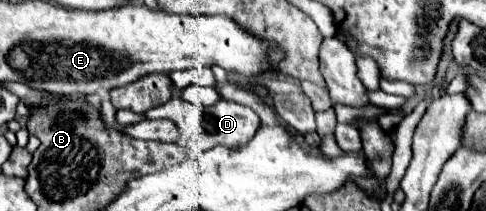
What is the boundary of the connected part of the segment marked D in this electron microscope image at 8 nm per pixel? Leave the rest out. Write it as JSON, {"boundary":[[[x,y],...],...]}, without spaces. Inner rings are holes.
{"boundary":[[[173,95],[167,103],[155,107],[155,109],[149,109],[143,115],[145,115],[145,119],[169,119],[169,121],[173,121],[179,129],[177,147],[181,147],[187,157],[195,157],[197,153],[203,153],[215,145],[241,149],[243,145],[249,143],[249,139],[259,129],[259,115],[253,109],[239,105],[239,103],[233,103],[233,101],[225,101],[225,99],[219,101],[217,105],[211,105],[211,107],[199,107],[199,105],[193,105],[185,99],[181,99],[179,95]]]}

